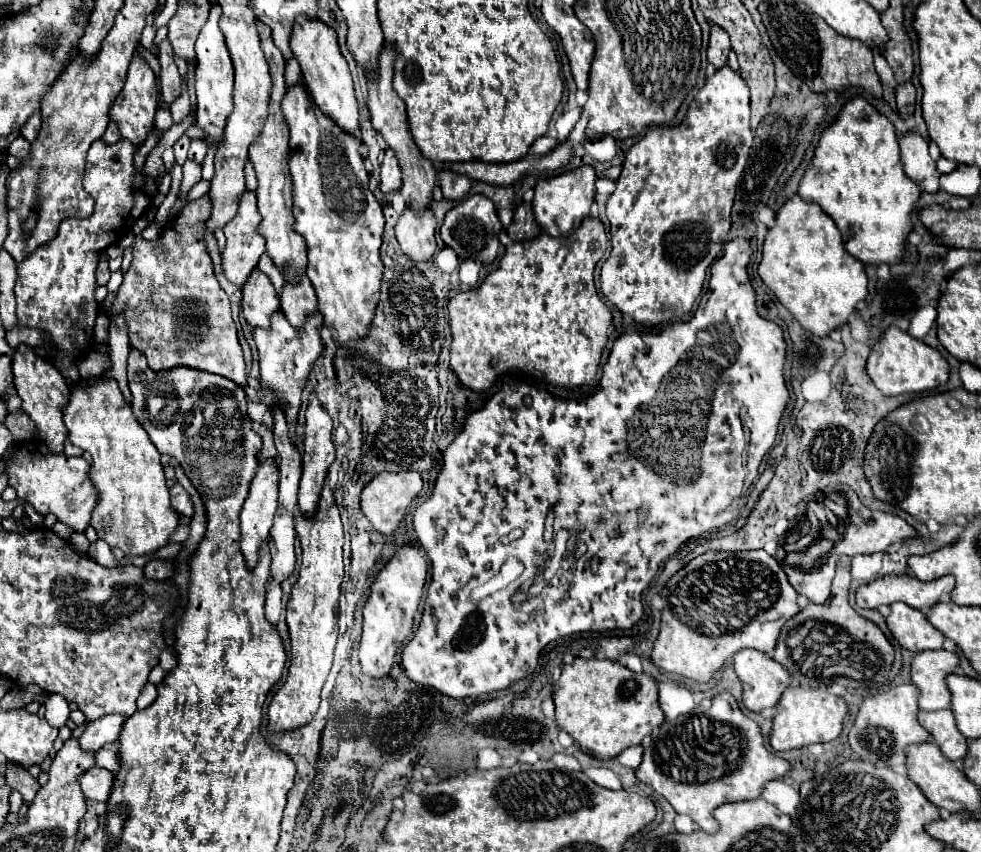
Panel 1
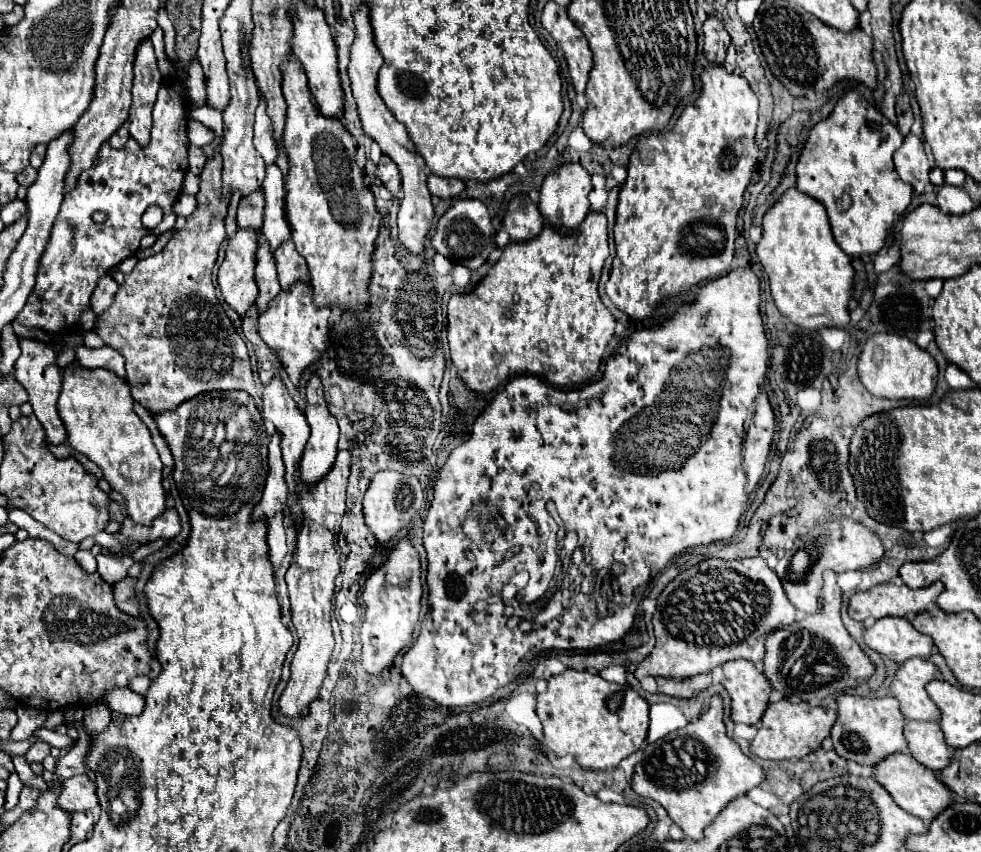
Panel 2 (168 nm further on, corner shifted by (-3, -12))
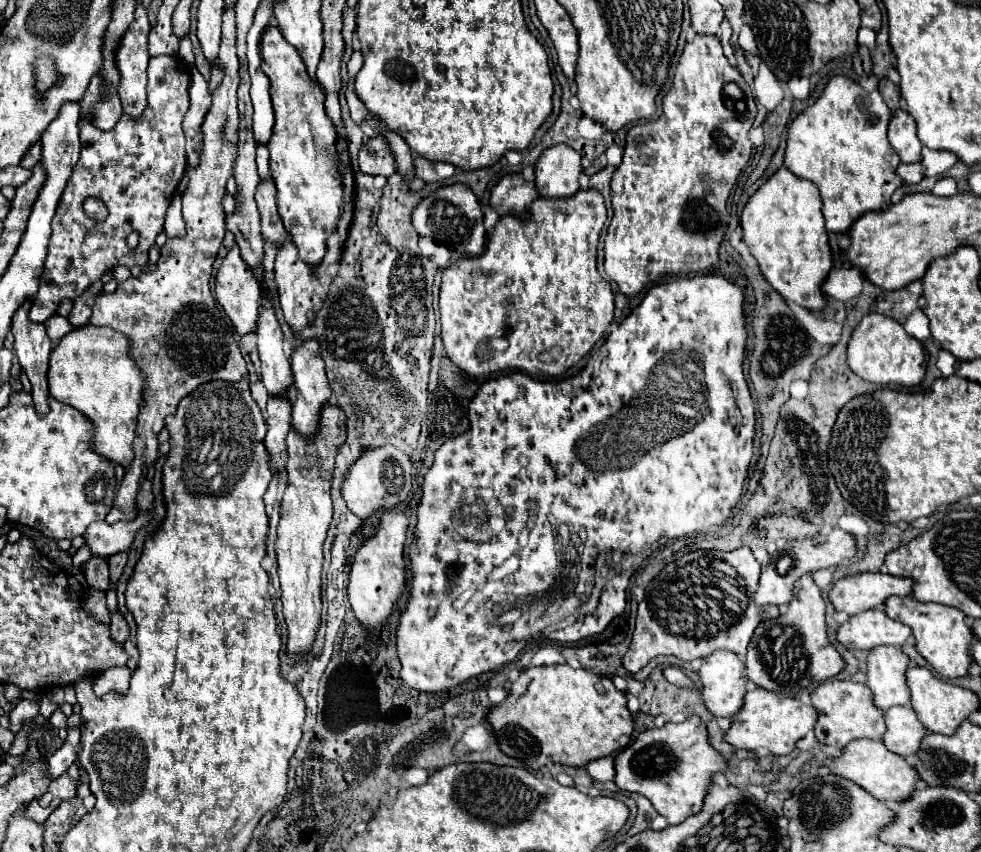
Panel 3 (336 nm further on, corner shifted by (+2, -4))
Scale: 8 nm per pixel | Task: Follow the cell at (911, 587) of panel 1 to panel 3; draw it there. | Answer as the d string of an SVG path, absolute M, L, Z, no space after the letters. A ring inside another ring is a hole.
M863 572L859 576L847 576L835 582L829 592L837 612L859 614L877 606L883 606L887 596L911 596L915 580L895 578L885 572Z

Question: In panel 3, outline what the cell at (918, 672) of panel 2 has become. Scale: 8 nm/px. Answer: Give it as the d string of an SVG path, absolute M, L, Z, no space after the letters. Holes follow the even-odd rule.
M879 646L869 652L867 686L875 696L875 706L887 710L891 706L911 704L911 690L905 678L909 662L909 656L899 646Z

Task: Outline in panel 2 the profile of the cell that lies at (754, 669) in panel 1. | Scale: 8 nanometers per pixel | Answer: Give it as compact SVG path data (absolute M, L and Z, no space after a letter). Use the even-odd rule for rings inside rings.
M730 660L722 664L722 670L722 686L732 700L732 722L758 724L760 716L764 714L764 708L768 706L772 686L764 680L760 668L750 660Z

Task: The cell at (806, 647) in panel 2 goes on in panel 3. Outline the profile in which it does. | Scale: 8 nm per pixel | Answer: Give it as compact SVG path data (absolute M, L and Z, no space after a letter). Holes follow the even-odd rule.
M807 574L797 582L797 596L795 600L789 604L789 610L785 614L781 614L777 620L763 620L759 624L759 628L755 630L753 638L751 638L751 646L747 648L747 676L749 680L753 680L757 686L777 692L777 694L791 694L791 692L799 692L815 686L815 684L823 684L825 680L837 676L839 672L843 672L845 668L845 660L843 656L835 650L835 646L829 642L829 634L827 634L827 620L825 620L825 598L821 588L815 584L813 576Z

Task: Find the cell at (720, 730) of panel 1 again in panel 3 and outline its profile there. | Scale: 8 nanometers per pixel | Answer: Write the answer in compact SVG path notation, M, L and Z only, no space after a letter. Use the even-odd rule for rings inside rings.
M689 716L685 722L667 722L663 728L641 732L615 758L615 784L621 790L647 796L669 824L681 824L687 816L701 812L713 776L717 772L725 772L727 768L729 764L725 756L709 744L703 720L699 720L699 716Z

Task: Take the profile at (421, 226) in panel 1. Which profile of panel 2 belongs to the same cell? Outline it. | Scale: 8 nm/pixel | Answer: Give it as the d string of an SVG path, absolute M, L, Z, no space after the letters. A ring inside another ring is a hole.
M362 4L360 12L354 12L354 22L356 22L356 40L350 50L350 66L348 66L348 76L352 82L352 96L358 106L358 116L362 122L364 134L368 134L386 156L392 158L392 162L398 166L400 176L402 176L402 200L400 200L400 210L398 210L398 236L400 242L414 254L420 254L424 248L424 240L430 232L432 218L434 218L434 206L430 202L430 192L426 188L426 178L430 170L426 168L422 156L418 154L414 142L408 136L408 130L404 124L400 124L388 108L384 108L384 102L380 102L380 96L376 92L376 76L384 60L380 60L380 54L374 48L372 32L370 32L370 20L368 20L368 8Z

